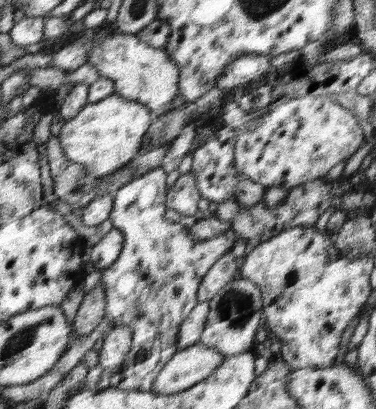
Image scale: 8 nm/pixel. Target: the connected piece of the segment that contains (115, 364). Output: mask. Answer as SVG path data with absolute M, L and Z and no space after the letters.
M117 326L105 338L100 351L100 364L114 372L122 370L133 349L134 331L129 326Z

